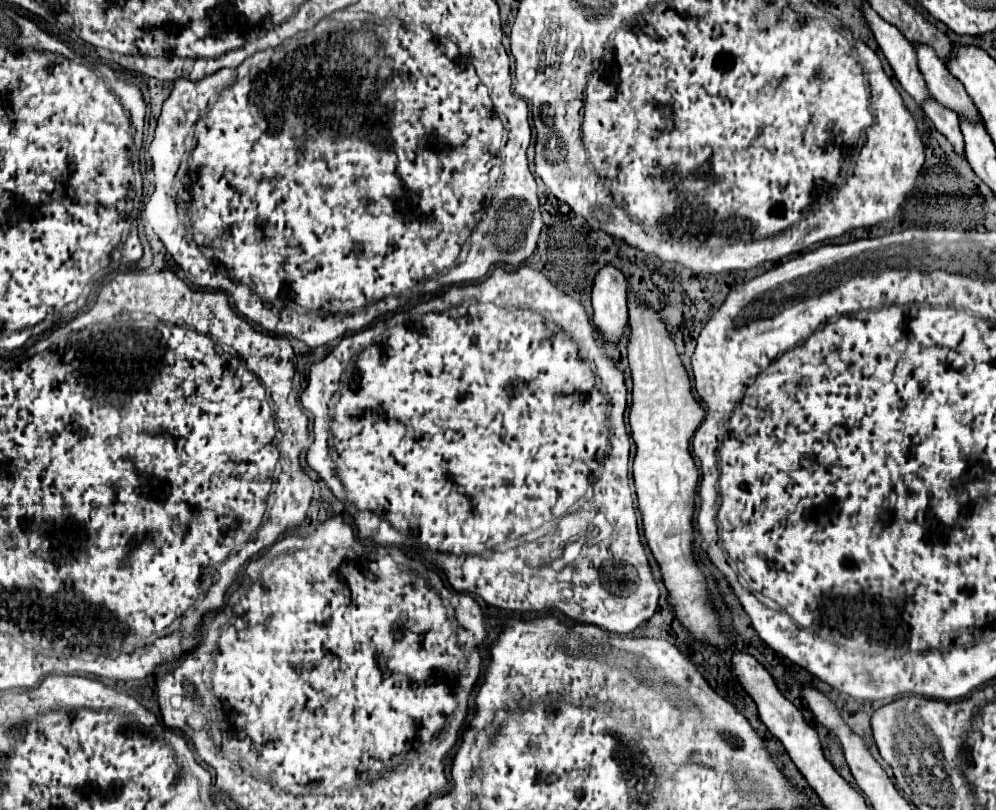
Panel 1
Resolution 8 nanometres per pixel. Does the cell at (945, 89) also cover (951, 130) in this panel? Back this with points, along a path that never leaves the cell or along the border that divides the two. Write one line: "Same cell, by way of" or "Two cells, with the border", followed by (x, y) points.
Two cells, with the border (933, 98), (936, 101), (938, 101), (940, 105), (943, 105), (946, 109), (950, 109), (950, 111), (953, 111), (959, 118), (962, 119)

